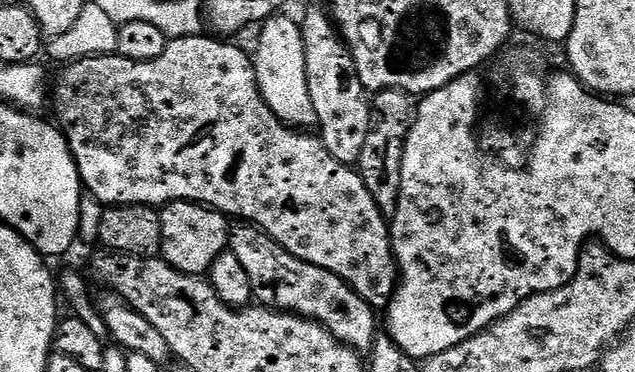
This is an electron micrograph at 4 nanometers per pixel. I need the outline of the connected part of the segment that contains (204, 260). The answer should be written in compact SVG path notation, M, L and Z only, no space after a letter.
M172 201L162 206L159 218L163 240L162 260L170 263L177 271L194 277L210 274L213 259L228 252L228 218L207 205L199 205L195 201Z

